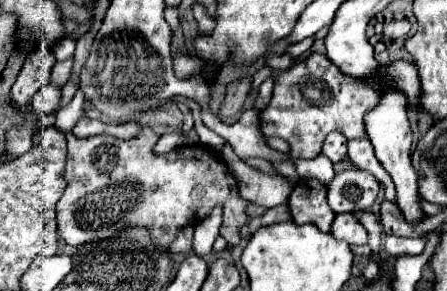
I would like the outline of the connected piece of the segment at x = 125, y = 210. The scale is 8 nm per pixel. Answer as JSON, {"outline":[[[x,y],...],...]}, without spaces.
{"outline":[[[141,129],[137,137],[123,141],[111,135],[95,135],[87,139],[75,137],[71,131],[67,133],[67,167],[65,167],[65,193],[57,203],[57,225],[59,235],[67,245],[85,245],[93,241],[103,241],[113,235],[123,233],[125,229],[143,227],[151,233],[151,243],[165,251],[177,233],[187,225],[197,225],[203,221],[211,211],[221,205],[223,207],[223,237],[227,241],[235,243],[239,241],[239,231],[247,223],[247,205],[239,195],[239,185],[233,173],[229,171],[229,165],[221,159],[217,149],[211,149],[209,145],[187,145],[185,157],[169,157],[169,155],[157,155],[153,151],[159,137],[151,129]]]}

